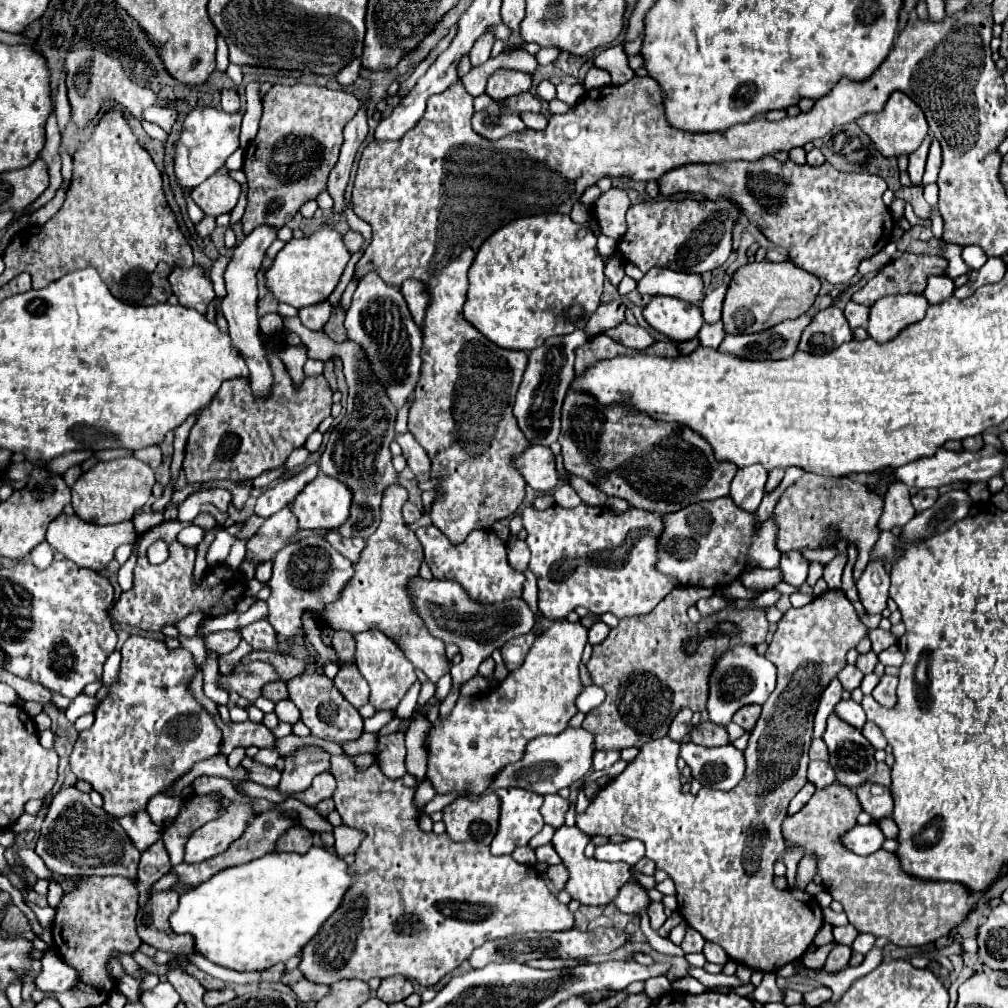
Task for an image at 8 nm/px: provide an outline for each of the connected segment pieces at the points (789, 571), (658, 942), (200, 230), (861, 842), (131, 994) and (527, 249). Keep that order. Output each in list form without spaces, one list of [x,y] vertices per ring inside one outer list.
[[[800,551],[782,553],[778,569],[782,571],[782,581],[794,587],[800,587],[808,575],[808,561],[800,555]]]
[[[647,909],[640,912],[641,921],[640,927],[644,933],[648,943],[656,951],[664,954],[673,954],[676,956],[685,956],[684,951],[680,946],[675,945],[669,938],[662,938],[658,935],[657,931],[650,928],[650,920],[647,913]]]
[[[204,217],[204,219],[196,225],[196,233],[198,233],[200,237],[210,237],[210,235],[214,233],[214,229],[216,229],[214,217]]]
[[[876,823],[856,825],[856,829],[848,831],[842,837],[842,843],[858,855],[872,855],[874,851],[878,851],[882,847],[884,841],[886,841],[886,837],[884,837],[884,833],[880,833],[880,827]]]
[[[140,969],[140,977],[132,977],[132,975],[124,975],[121,978],[121,986],[118,989],[126,996],[128,1001],[138,1001],[140,999],[140,985],[146,979],[146,969]]]
[[[560,213],[520,217],[500,227],[480,247],[468,273],[470,289],[464,303],[464,317],[492,343],[504,349],[532,351],[554,335],[556,325],[558,335],[584,329],[590,315],[598,309],[604,279],[604,259],[596,249],[596,237],[588,225],[578,225]]]

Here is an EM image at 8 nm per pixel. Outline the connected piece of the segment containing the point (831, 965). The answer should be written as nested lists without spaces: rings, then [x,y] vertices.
[[[836,945],[836,947],[830,951],[824,969],[826,969],[826,971],[840,971],[840,969],[848,967],[850,953],[852,953],[852,949],[850,949],[848,945]]]

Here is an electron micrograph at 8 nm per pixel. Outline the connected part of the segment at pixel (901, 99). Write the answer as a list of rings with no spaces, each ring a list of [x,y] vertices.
[[[894,91],[890,95],[886,107],[880,113],[862,115],[856,123],[872,139],[872,143],[884,157],[900,157],[900,155],[914,153],[914,149],[920,147],[920,143],[928,135],[928,123],[922,109],[906,93],[900,93],[900,91]]]

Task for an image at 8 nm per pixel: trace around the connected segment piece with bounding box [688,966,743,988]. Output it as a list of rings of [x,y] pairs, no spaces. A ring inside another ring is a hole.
[[[690,966],[688,974],[708,988],[714,986],[731,986],[736,988],[743,985],[735,975],[728,976],[722,973],[714,975],[699,967]]]

